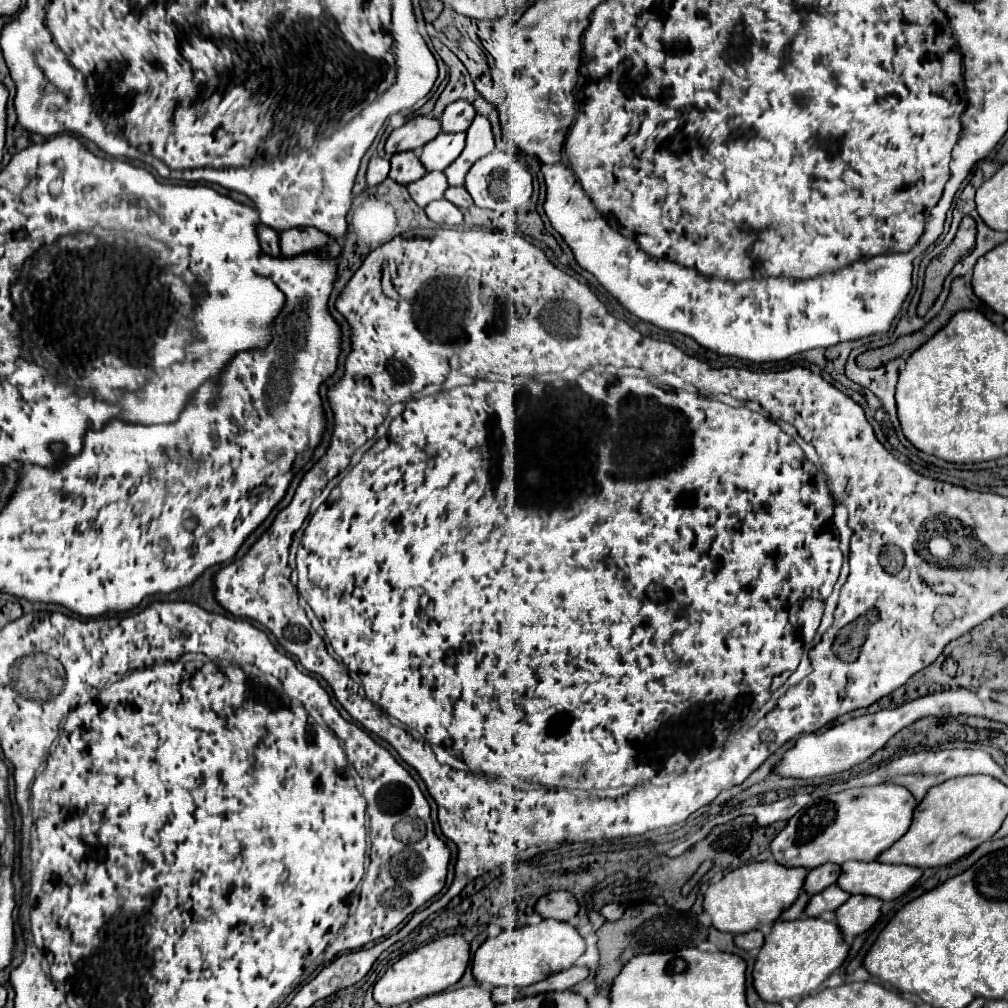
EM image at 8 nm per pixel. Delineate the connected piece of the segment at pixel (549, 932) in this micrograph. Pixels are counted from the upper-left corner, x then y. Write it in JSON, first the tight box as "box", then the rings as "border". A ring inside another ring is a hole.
{"box":[473,920,585,988],"border":[[[541,920],[537,926],[503,930],[497,938],[487,938],[473,958],[473,976],[479,984],[527,988],[551,974],[567,970],[585,952],[585,940],[569,922]]]}

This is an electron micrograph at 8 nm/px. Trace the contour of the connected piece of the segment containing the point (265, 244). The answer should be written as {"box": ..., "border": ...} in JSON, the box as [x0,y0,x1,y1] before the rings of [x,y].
{"box":[259,226,281,258],"border":[[[259,226],[259,242],[261,242],[261,248],[267,256],[273,256],[273,258],[279,258],[281,252],[279,252],[279,234],[273,230],[273,228],[267,228],[267,226]]]}

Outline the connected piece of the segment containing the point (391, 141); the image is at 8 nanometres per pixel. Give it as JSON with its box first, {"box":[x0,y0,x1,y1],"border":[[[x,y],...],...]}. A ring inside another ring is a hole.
{"box":[385,116,441,158],"border":[[[415,116],[405,126],[391,132],[385,144],[385,154],[391,158],[395,152],[419,150],[441,132],[441,122],[427,116]]]}

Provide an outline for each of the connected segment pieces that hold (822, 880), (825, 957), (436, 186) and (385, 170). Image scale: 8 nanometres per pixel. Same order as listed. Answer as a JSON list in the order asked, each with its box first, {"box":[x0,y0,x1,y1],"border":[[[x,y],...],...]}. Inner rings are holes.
[{"box":[803,864,841,896],"border":[[[823,864],[823,868],[815,868],[815,870],[809,872],[803,890],[805,890],[807,894],[811,894],[811,896],[813,896],[813,894],[819,894],[819,892],[823,892],[827,886],[835,884],[837,878],[839,878],[839,874],[841,874],[841,866],[839,866],[839,864]]]},{"box":[753,918,849,1002],"border":[[[799,918],[793,922],[779,920],[773,924],[771,932],[765,936],[765,944],[757,956],[753,968],[753,986],[761,1000],[765,1002],[781,1002],[785,998],[803,998],[815,992],[849,956],[849,944],[843,940],[843,932],[835,922],[827,922],[823,918]]]},{"box":[407,172,449,208],"border":[[[427,172],[427,176],[423,176],[421,180],[411,182],[407,186],[411,198],[421,208],[425,208],[427,204],[431,204],[433,200],[443,198],[443,194],[445,194],[447,188],[449,188],[449,184],[447,184],[447,178],[443,176],[443,172]]]},{"box":[367,158,389,186],"border":[[[371,158],[369,168],[367,168],[367,186],[375,186],[381,184],[389,174],[389,160],[387,158]]]}]

